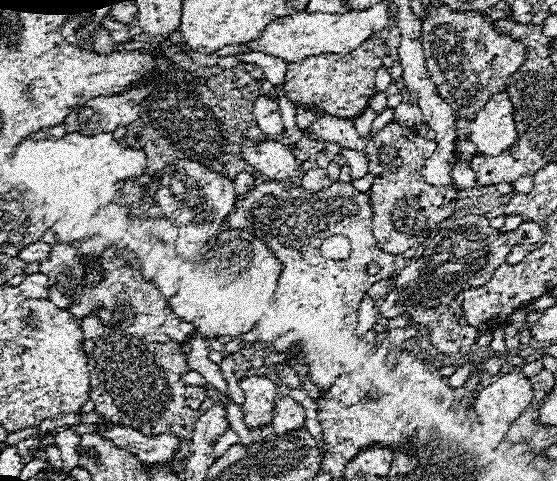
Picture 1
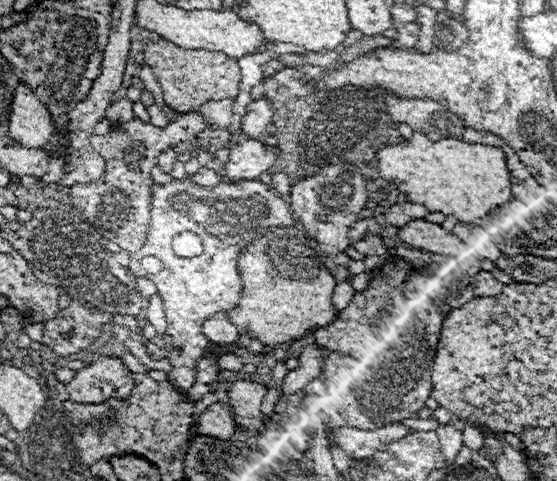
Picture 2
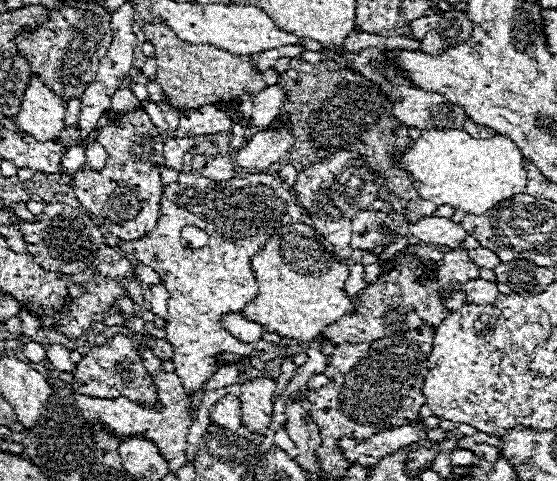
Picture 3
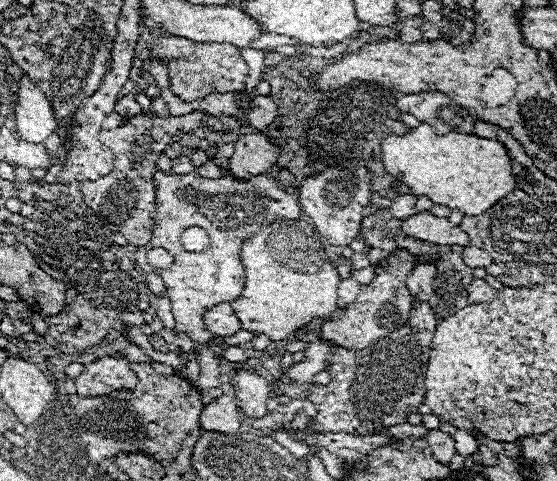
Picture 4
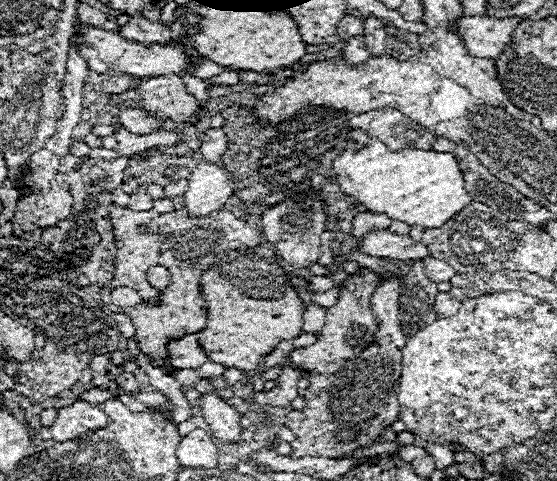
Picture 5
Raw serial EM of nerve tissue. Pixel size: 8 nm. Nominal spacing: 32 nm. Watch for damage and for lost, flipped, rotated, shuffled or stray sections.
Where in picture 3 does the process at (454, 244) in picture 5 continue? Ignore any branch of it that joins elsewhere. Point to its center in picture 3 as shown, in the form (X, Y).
(528, 228)

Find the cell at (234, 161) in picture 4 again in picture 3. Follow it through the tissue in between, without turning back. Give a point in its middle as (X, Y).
(268, 147)

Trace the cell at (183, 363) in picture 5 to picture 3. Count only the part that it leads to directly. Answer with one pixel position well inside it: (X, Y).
(245, 331)

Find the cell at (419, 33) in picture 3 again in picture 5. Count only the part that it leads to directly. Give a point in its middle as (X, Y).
(354, 51)

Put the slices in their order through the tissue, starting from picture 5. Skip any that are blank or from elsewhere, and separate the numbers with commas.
5, 4, 2, 1, 3

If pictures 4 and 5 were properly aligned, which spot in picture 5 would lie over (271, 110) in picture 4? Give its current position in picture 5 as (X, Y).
(224, 140)

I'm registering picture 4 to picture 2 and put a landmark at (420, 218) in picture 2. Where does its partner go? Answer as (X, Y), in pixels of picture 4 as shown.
(427, 211)

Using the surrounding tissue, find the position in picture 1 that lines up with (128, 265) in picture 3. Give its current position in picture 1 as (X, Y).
(401, 277)

